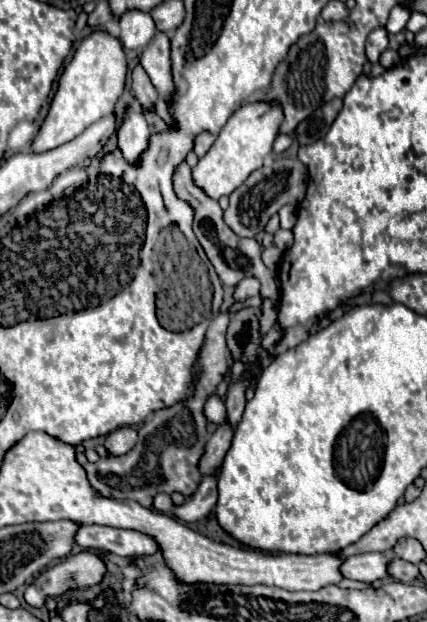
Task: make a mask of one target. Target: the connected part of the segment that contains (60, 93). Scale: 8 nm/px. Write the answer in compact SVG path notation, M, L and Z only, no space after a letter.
M95 32L87 36L79 44L73 60L67 64L67 68L59 78L59 88L51 102L49 114L33 140L33 152L53 150L83 134L89 124L111 114L115 110L115 102L123 94L125 76L127 76L127 60L121 42L107 32Z

